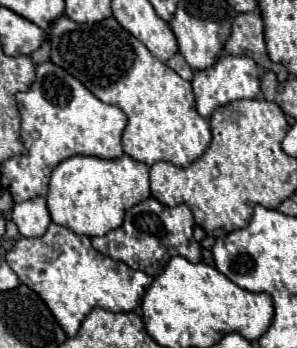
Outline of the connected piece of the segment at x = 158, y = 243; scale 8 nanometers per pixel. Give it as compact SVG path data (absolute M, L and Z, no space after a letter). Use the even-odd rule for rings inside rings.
M149 197L147 201L137 203L125 213L125 221L119 229L113 229L111 233L101 237L93 237L91 243L99 253L115 261L123 261L131 269L157 277L167 267L169 259L179 253L191 263L201 261L201 245L193 239L193 227L195 227L193 213L187 205L177 205L171 209L167 205L163 207L155 197ZM153 255L155 255L155 271L153 271Z

